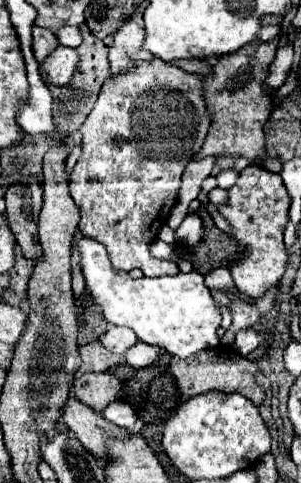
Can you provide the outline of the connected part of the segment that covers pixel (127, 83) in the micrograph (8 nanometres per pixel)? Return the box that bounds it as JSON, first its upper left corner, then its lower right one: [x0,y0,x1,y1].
[69,58,211,276]

